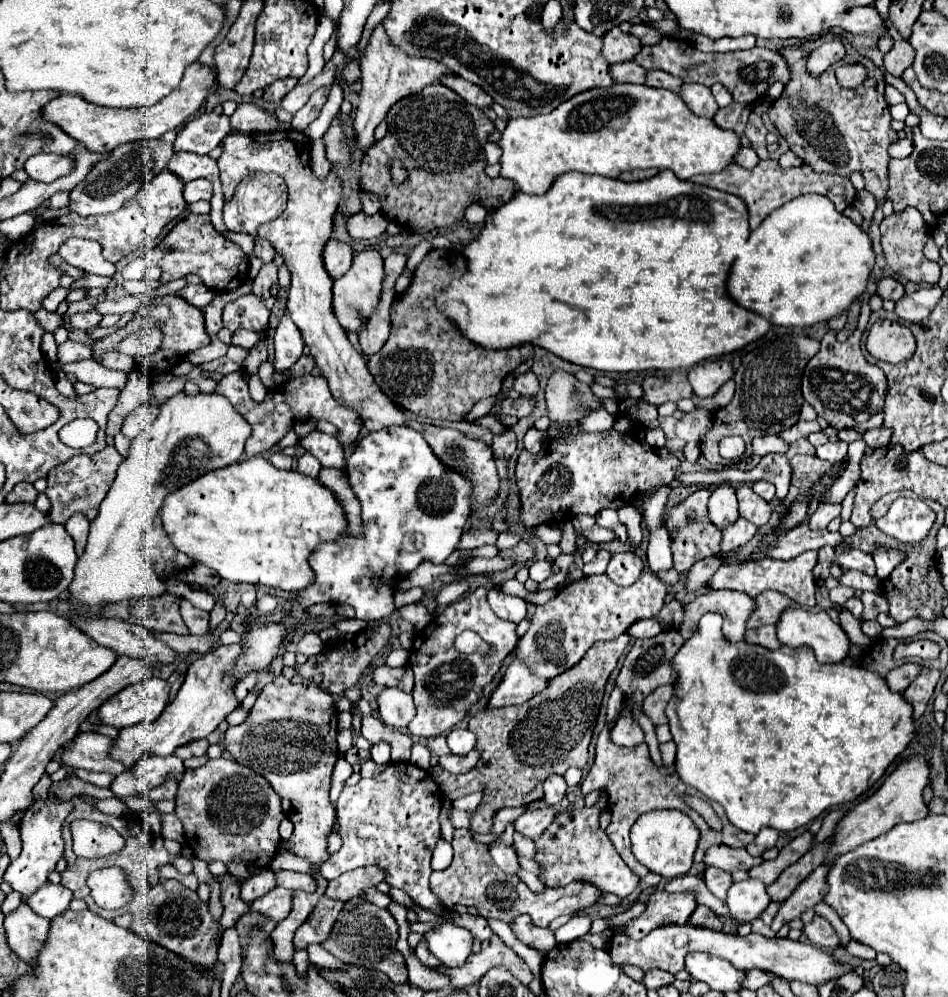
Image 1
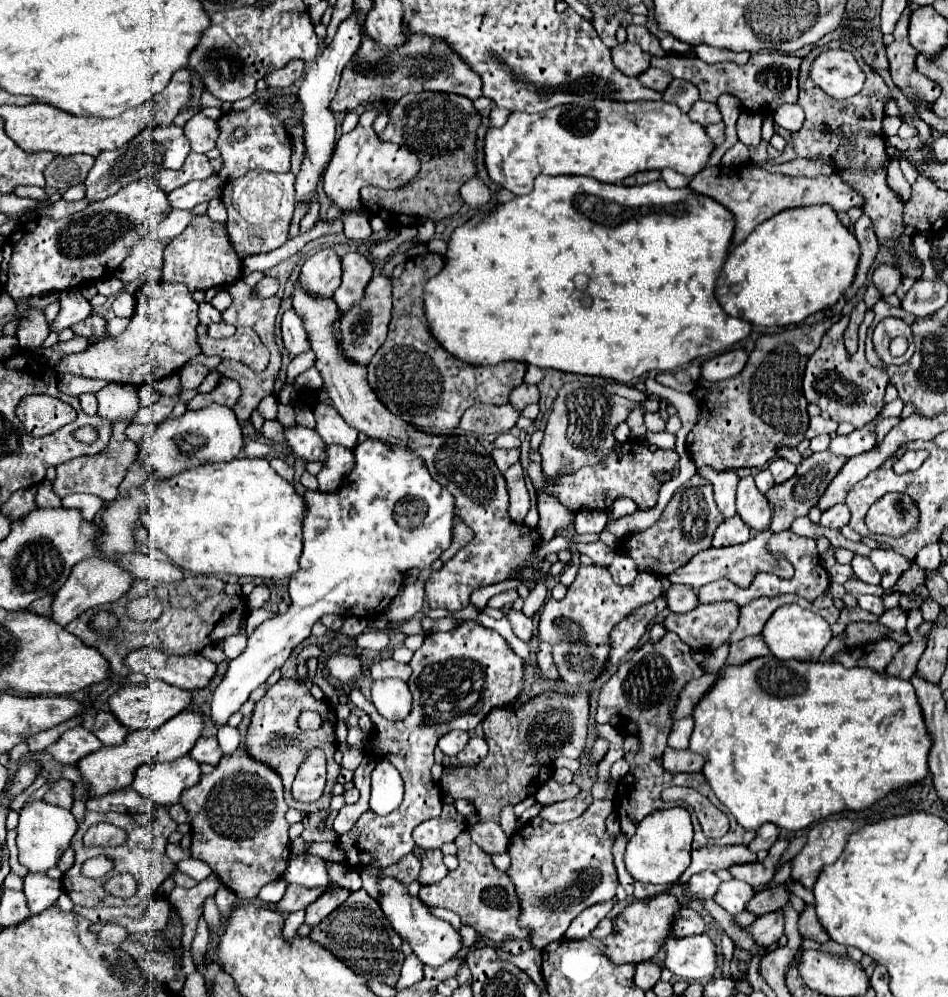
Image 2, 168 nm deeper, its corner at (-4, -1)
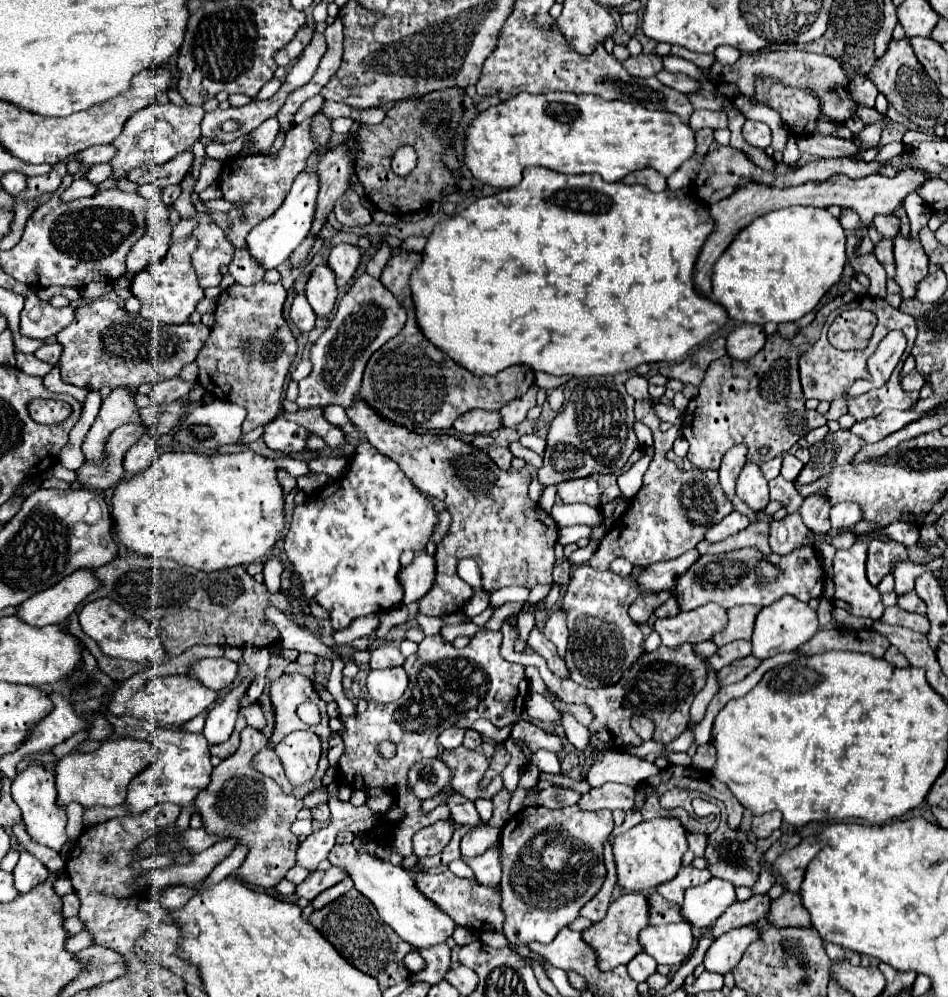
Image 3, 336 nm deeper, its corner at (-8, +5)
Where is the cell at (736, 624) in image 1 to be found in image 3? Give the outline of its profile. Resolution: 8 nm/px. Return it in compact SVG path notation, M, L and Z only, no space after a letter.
M704 604L690 612L680 612L674 618L660 618L654 622L654 630L660 634L662 644L676 648L684 642L698 644L710 640L726 624L726 610L718 604Z

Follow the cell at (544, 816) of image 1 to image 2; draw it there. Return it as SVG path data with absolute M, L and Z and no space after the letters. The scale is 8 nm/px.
M572 798L572 800L564 800L564 802L556 802L556 804L544 806L538 816L542 820L558 824L558 822L568 822L568 820L580 816L584 810L586 810L586 804L582 800Z

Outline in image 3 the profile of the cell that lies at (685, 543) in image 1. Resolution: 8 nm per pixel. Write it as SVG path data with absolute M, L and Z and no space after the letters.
M636 400L636 420L646 424L653 432L654 460L644 474L644 484L640 492L630 500L624 514L618 522L612 524L608 534L602 540L602 546L590 560L590 566L596 570L608 570L608 564L616 556L624 556L634 566L646 568L648 564L676 558L704 540L704 532L728 516L734 506L724 494L718 482L716 470L680 470L674 462L666 460L665 454L672 449L674 441L681 436L679 426L670 430L659 430L660 418L654 414L650 400Z

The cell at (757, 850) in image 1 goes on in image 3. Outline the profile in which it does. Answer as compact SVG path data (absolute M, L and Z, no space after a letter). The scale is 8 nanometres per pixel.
M778 812L754 816L752 820L752 832L756 838L768 838L774 830L778 830L782 824L782 816Z

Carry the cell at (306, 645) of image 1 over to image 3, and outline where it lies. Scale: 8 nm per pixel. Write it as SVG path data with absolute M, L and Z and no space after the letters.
M402 666L370 670L368 674L368 696L376 702L394 702L398 700L408 686L408 676Z

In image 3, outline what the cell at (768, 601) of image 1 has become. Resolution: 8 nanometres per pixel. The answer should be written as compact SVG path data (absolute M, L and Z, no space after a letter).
M750 604L728 610L728 624L724 630L720 630L716 636L712 636L712 642L716 646L724 646L724 644L734 642L734 640L750 640L752 624L756 620L758 610L760 608L750 606Z

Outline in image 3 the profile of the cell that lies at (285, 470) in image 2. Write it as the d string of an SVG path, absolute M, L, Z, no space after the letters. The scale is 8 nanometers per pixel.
M280 468L280 470L278 470L276 478L278 478L278 484L280 484L280 486L282 486L282 490L284 490L284 496L286 496L286 494L290 494L290 490L294 490L294 488L296 488L296 478L294 478L294 476L290 476L284 468Z

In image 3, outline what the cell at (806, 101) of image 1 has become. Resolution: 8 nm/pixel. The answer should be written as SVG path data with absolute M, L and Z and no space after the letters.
M902 234L894 238L896 256L896 284L902 288L902 298L916 298L918 284L928 276L928 256L924 254L920 242L908 240Z

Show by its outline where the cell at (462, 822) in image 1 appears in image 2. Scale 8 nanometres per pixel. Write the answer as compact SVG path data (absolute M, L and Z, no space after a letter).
M444 804L442 814L438 818L420 824L412 836L420 848L428 850L428 848L440 848L444 842L454 842L454 838L462 830L466 830L466 818L458 814L454 804Z

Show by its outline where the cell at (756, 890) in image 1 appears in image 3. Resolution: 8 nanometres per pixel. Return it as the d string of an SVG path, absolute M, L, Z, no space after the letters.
M710 878L706 884L688 888L684 892L680 916L692 928L706 928L712 924L712 920L716 920L716 916L722 916L732 902L736 902L734 886L726 880Z

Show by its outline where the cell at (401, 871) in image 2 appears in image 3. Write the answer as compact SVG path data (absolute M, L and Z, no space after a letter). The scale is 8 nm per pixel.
M462 826L460 830L454 832L450 844L446 846L446 850L444 850L440 856L430 856L430 858L424 858L424 860L420 860L420 862L422 862L426 868L432 868L432 866L448 866L452 860L456 860L456 858L460 856L460 840L462 840L462 836L464 836L466 832L470 832L471 829L472 827L470 826Z

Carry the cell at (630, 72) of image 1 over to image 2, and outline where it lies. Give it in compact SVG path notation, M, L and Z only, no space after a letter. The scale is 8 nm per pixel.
M648 68L644 74L640 74L640 76L638 76L638 80L640 80L640 84L642 84L642 86L646 86L646 88L652 88L652 90L662 92L662 90L668 86L668 82L672 80L672 74L664 72L664 70Z

